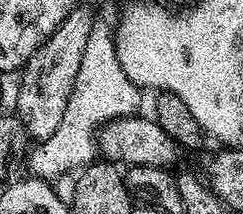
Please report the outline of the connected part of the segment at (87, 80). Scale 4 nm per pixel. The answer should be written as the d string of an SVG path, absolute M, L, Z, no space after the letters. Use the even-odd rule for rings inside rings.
M96 23L88 35L88 41L84 43L84 53L80 55L80 69L76 71L76 83L72 87L68 107L64 107L64 119L60 119L60 127L56 127L52 135L37 142L29 150L29 172L43 179L55 179L54 177L68 172L69 169L77 170L95 160L96 134L100 126L112 117L137 114L142 93L139 85L128 75L124 75L124 67L120 67L120 59L116 59L111 26Z

